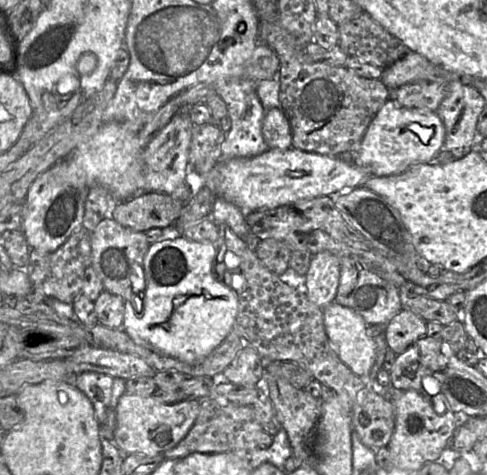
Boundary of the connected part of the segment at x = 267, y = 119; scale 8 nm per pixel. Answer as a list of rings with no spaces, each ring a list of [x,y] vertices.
[[[280,107],[266,110],[262,122],[262,134],[270,149],[286,150],[292,147],[291,126]]]

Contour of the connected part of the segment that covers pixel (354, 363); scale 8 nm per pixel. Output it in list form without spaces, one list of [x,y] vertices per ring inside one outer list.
[[[333,302],[322,309],[325,332],[340,360],[358,377],[367,377],[376,358],[376,343],[366,332],[363,318],[350,308]]]

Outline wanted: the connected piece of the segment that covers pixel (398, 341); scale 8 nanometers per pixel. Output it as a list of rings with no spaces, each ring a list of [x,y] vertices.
[[[402,309],[384,328],[388,349],[402,354],[426,335],[426,323],[415,313]]]

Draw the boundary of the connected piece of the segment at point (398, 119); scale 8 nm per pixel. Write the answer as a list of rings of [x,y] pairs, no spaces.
[[[388,98],[369,124],[355,155],[355,164],[369,176],[391,176],[404,172],[412,164],[427,164],[443,148],[445,127],[436,112],[406,108]]]

